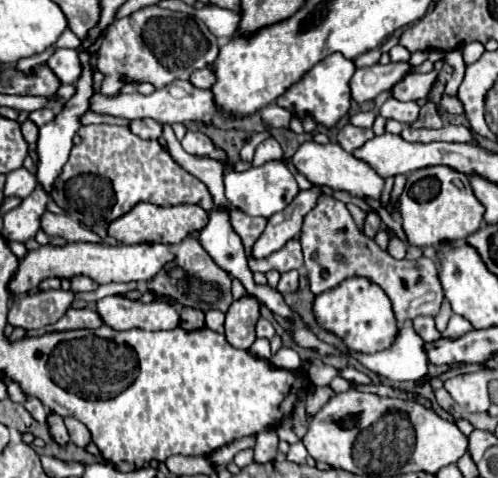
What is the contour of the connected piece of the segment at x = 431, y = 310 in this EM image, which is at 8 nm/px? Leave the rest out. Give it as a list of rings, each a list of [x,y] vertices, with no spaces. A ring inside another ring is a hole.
[[[323,195],[317,207],[307,213],[303,221],[303,229],[301,229],[301,247],[305,255],[305,267],[309,273],[311,291],[315,295],[327,289],[333,289],[347,277],[361,275],[377,283],[387,293],[387,297],[393,303],[393,311],[399,325],[419,315],[435,317],[439,313],[443,289],[439,281],[437,263],[427,257],[421,257],[417,261],[393,259],[389,253],[381,251],[375,241],[367,239],[357,229],[347,205],[335,197]]]

